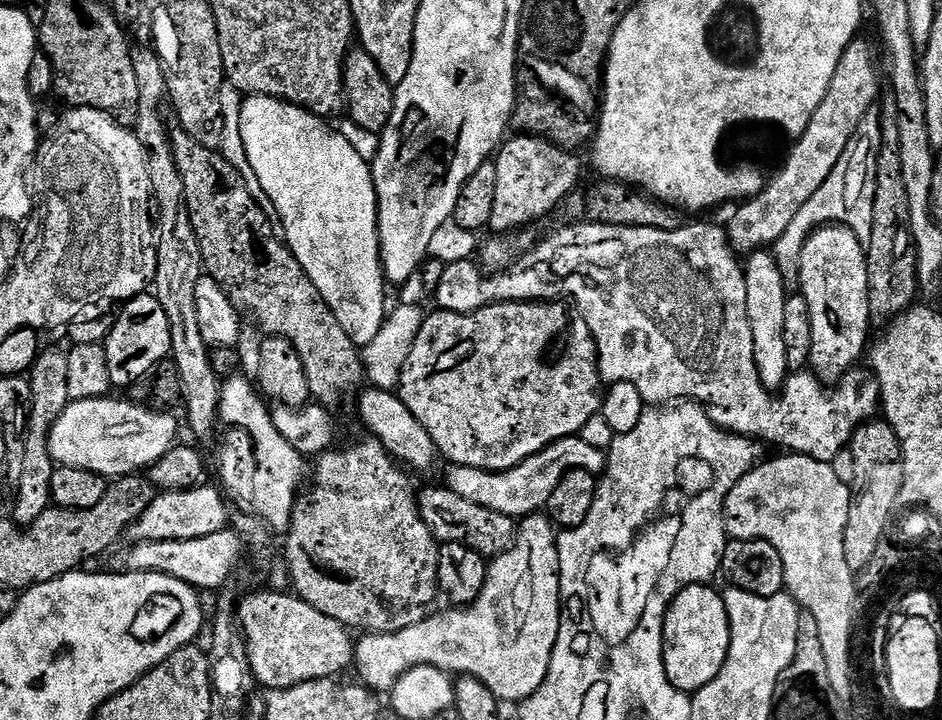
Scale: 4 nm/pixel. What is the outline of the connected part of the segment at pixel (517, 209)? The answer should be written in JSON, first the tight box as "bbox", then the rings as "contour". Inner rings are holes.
{"bbox":[490,135,580,234],"contour":[[[513,135],[501,143],[494,156],[498,186],[494,190],[494,214],[490,214],[493,233],[503,234],[527,229],[535,220],[552,212],[572,192],[580,180],[579,155],[559,148],[537,136]]]}

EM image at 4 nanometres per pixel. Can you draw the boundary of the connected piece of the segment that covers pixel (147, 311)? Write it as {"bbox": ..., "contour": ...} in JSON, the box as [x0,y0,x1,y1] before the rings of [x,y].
{"bbox":[104,294,172,389],"contour":[[[141,294],[123,305],[120,317],[112,320],[112,329],[104,341],[106,363],[110,366],[110,382],[113,389],[128,388],[136,384],[144,375],[151,373],[157,366],[169,359],[172,343],[170,342],[170,322],[166,310],[158,306],[155,295]]]}

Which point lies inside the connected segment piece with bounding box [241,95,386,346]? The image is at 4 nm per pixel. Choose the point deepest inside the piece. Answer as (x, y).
(322, 189)

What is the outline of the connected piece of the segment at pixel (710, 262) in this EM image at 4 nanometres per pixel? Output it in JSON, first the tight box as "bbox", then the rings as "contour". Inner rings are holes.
{"bbox":[434,222,881,464],"contour":[[[579,222],[573,228],[564,228],[553,236],[548,236],[539,241],[522,258],[518,258],[508,268],[492,270],[485,274],[471,259],[445,264],[445,273],[434,293],[435,307],[441,312],[476,312],[479,308],[488,308],[492,304],[519,304],[521,302],[569,302],[576,303],[575,311],[579,319],[586,322],[590,334],[596,343],[596,360],[600,363],[600,379],[605,385],[611,386],[618,382],[630,382],[630,386],[638,388],[638,394],[642,394],[645,405],[668,406],[673,402],[699,402],[701,405],[713,404],[716,408],[707,409],[708,416],[720,428],[726,432],[734,432],[738,436],[757,438],[761,436],[772,444],[781,444],[781,449],[798,455],[808,455],[819,462],[831,464],[835,456],[842,450],[847,449],[852,442],[852,436],[862,424],[868,423],[881,411],[880,383],[875,374],[867,367],[857,366],[848,371],[838,381],[837,392],[827,392],[825,385],[811,370],[796,370],[784,381],[783,387],[778,394],[773,394],[764,388],[759,380],[758,368],[754,362],[753,335],[750,330],[750,322],[747,321],[746,310],[746,278],[744,268],[737,255],[728,243],[728,234],[723,227],[716,224],[692,224],[682,226],[673,232],[666,230],[654,230],[653,228],[627,228],[626,226],[606,226],[605,224],[590,224]]]}

